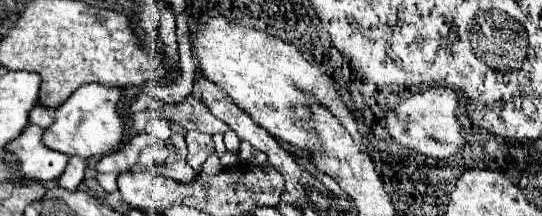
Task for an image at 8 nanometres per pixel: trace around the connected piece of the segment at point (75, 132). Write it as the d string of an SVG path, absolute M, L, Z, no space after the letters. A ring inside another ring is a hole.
M84 84L78 88L62 106L56 108L56 122L46 128L44 144L52 150L64 152L68 156L104 156L118 150L126 140L126 122L122 116L124 88L104 86L104 84Z

